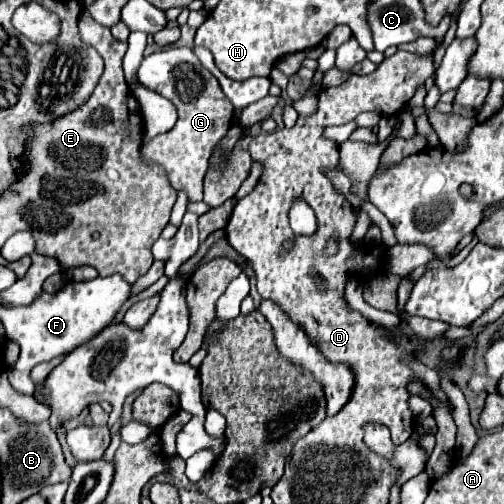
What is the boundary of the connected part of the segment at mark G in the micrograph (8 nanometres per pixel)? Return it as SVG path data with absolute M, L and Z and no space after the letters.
M166 48L146 56L138 68L138 76L144 80L144 84L148 84L148 88L160 92L178 108L176 126L142 146L140 152L144 160L160 164L166 170L170 186L174 190L184 190L188 200L202 200L202 182L208 170L208 158L216 142L230 128L234 116L230 100L224 96L218 80L206 68L202 68L200 62L196 62L190 48Z

